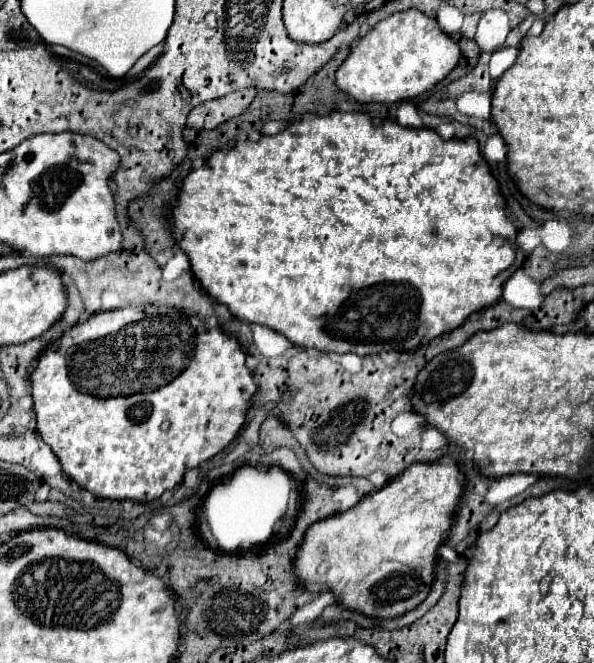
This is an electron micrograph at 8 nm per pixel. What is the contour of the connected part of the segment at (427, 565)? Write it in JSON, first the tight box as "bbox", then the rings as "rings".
{"bbox":[294,456,466,620],"rings":[[[442,456],[434,462],[414,462],[400,476],[392,478],[384,488],[370,492],[354,508],[338,512],[308,528],[300,550],[296,552],[294,572],[302,586],[314,590],[320,582],[336,594],[346,608],[358,610],[366,616],[386,620],[414,610],[430,592],[434,582],[434,568],[438,562],[438,548],[446,542],[454,516],[460,508],[466,476],[452,456]]]}

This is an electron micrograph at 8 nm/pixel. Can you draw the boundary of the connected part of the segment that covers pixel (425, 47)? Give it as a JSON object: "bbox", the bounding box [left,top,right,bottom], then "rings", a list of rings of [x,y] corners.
{"bbox":[336,10,460,104],"rings":[[[420,10],[396,12],[352,48],[336,72],[336,86],[358,102],[396,104],[412,100],[442,82],[456,68],[460,54],[460,46],[440,30],[434,18]]]}

